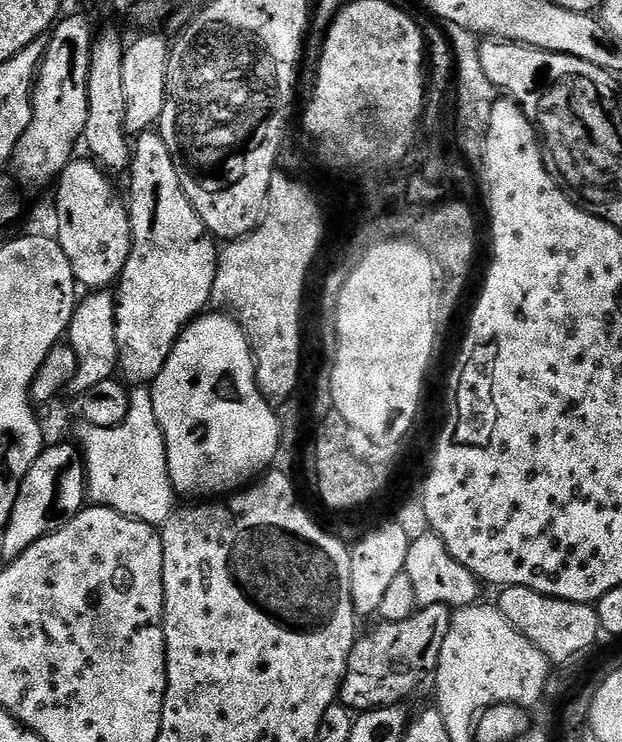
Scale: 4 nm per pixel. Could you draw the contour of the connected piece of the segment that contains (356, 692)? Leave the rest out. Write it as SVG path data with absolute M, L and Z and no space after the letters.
M444 604L420 608L402 622L377 623L373 632L357 639L348 655L346 676L340 683L339 703L363 714L373 708L399 705L424 679L431 677L442 654L442 642L452 625L453 609Z

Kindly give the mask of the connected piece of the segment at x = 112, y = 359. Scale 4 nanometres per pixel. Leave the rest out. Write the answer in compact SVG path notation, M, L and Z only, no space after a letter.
M92 290L88 296L77 303L70 318L66 333L66 343L77 356L77 368L70 383L71 391L83 394L90 386L106 382L117 375L120 359L118 358L118 338L116 337L116 298L108 290Z

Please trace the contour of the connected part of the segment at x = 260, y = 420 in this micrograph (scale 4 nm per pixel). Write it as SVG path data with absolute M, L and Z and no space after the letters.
M208 315L197 316L185 328L174 350L170 350L166 366L162 366L158 378L150 385L154 414L164 431L168 473L173 489L181 497L220 498L237 491L245 482L255 481L271 465L280 445L280 417L256 385L256 361L248 335L231 315Z

